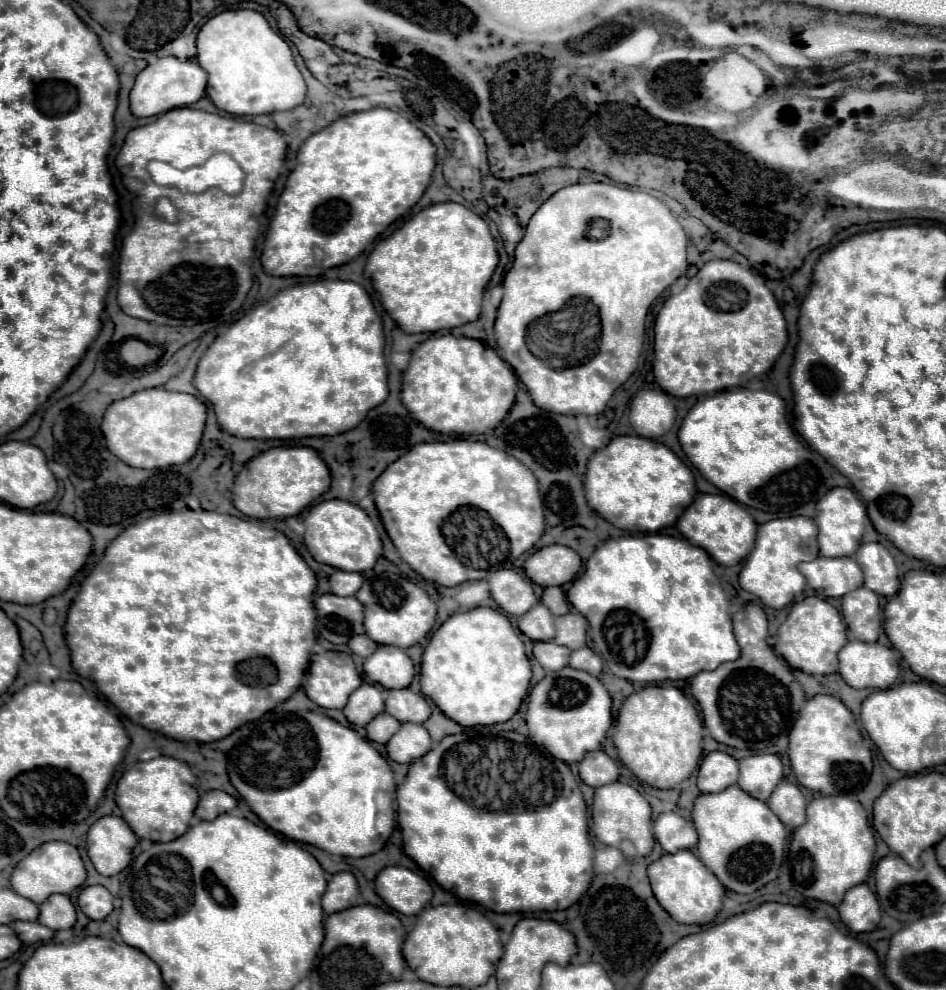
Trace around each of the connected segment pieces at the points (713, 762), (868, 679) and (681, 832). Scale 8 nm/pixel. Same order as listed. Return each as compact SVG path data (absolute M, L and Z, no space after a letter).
M711 752L701 762L697 788L701 792L719 792L725 790L727 786L737 784L737 778L739 778L739 762L727 752Z
M851 640L839 652L839 674L853 688L889 688L899 676L899 664L891 648Z
M663 812L653 824L655 840L661 848L669 854L675 854L683 848L695 848L697 844L697 830L691 820L685 820L677 812Z

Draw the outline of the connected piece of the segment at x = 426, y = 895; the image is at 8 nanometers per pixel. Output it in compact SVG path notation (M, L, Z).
M403 866L383 868L377 878L377 894L399 914L419 914L433 898L429 882Z

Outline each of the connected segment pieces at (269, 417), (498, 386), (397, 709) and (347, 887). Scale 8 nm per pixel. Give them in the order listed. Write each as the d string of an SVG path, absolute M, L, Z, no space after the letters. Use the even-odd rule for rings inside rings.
M319 278L315 282L301 282L277 292L271 300L267 300L265 304L259 304L251 312L247 312L241 320L237 320L225 334L217 336L197 364L195 386L213 404L219 426L227 434L233 434L239 438L281 438L281 440L303 438L303 436L335 436L335 434L353 430L367 416L371 408L385 402L389 392L387 392L387 364L385 364L383 348L385 348L383 324L365 288L355 282Z
M453 334L433 336L419 344L413 352L409 368L403 372L403 390L401 400L405 408L419 420L425 428L439 432L439 434L483 434L499 426L499 422L507 416L515 402L517 394L517 376L507 362L499 358L499 354L473 338L457 338Z
M409 688L389 690L387 700L385 700L385 708L399 722L423 724L431 716L431 706L427 704L427 700L421 694L411 692Z
M351 872L333 874L333 878L327 886L327 892L323 894L323 900L321 900L323 910L325 910L325 914L347 910L357 904L357 896L359 896L359 886Z

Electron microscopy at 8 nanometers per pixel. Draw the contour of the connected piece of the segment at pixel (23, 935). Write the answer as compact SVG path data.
M15 922L13 930L25 944L35 944L35 942L49 942L53 938L53 930L39 924L39 922Z

